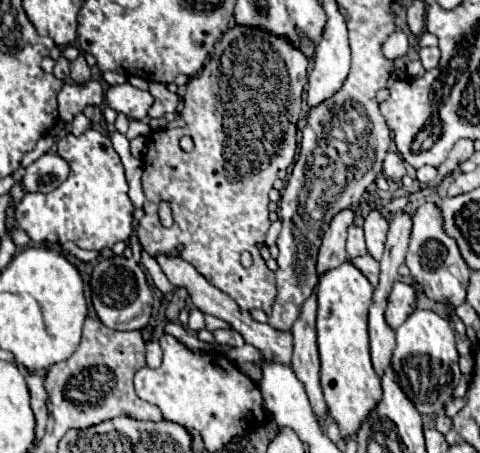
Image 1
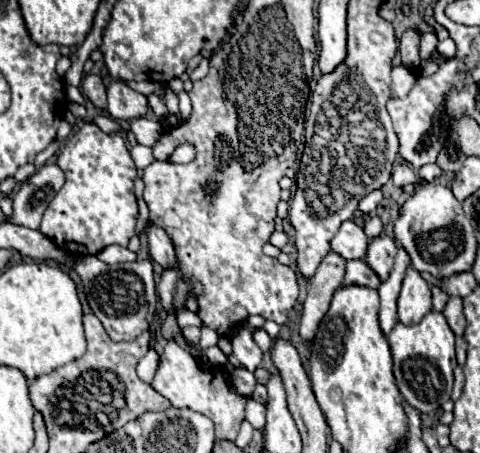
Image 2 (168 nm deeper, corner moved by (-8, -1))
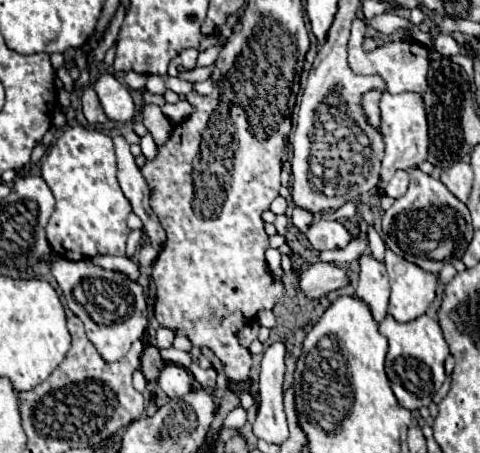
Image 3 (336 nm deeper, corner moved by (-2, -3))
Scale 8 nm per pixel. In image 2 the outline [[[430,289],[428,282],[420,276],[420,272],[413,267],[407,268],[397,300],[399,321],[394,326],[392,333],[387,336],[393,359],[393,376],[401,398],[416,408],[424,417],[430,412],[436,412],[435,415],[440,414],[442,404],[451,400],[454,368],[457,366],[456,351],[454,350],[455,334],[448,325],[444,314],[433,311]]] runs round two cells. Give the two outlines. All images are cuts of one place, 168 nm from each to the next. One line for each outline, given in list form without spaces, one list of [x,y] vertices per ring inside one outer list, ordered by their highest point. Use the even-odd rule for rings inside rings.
[[[408,267],[397,300],[397,314],[404,325],[417,324],[428,312],[433,311],[432,294],[420,272]]]
[[[430,311],[417,324],[404,325],[398,321],[392,333],[387,336],[393,359],[393,376],[396,387],[400,391],[403,401],[416,408],[422,416],[430,412],[440,414],[442,404],[451,400],[454,385],[454,368],[457,366],[455,348],[455,334],[446,321],[444,314]]]

